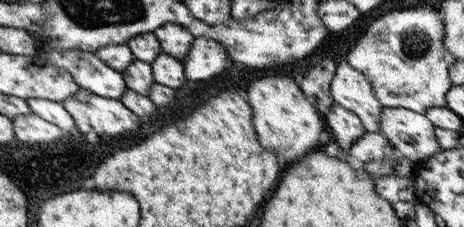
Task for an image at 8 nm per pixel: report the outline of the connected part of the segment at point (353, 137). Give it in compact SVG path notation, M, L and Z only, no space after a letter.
M335 102L329 106L322 117L325 120L325 125L331 129L333 139L341 149L342 155L365 132L361 121L354 113Z

